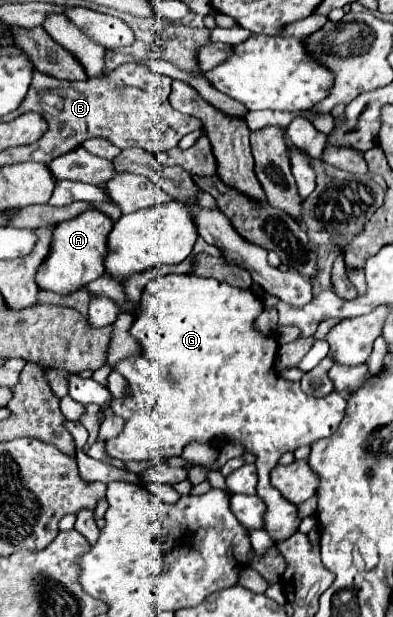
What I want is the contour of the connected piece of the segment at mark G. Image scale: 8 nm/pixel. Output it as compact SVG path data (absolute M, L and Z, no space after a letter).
M168 274L168 276L160 276L152 282L148 282L142 290L142 296L140 296L140 304L142 304L142 312L136 316L132 328L130 328L130 334L140 342L140 348L142 348L142 356L140 358L126 358L122 362L116 364L116 372L120 372L126 380L128 380L128 386L132 390L132 398L138 402L140 410L126 422L126 428L120 436L112 438L106 442L104 450L110 458L116 458L116 460L122 460L122 462L130 462L130 460L166 460L166 458L172 458L172 456L180 456L182 448L192 442L192 440L198 440L198 442L210 442L214 438L218 438L220 434L226 434L230 436L234 442L242 442L246 446L248 452L252 452L256 456L256 468L258 468L258 496L260 500L264 500L266 504L266 512L264 512L264 530L270 534L270 538L274 542L280 542L280 540L286 540L288 536L292 536L296 530L298 530L298 508L294 504L290 504L288 500L282 500L280 492L276 492L276 488L270 486L270 470L276 466L278 458L284 454L284 452L292 452L296 450L298 446L306 446L306 444L312 444L320 438L326 438L330 434L334 434L340 426L340 420L344 418L344 410L346 410L346 398L340 396L338 392L332 392L326 396L326 400L322 398L312 398L308 394L302 392L300 384L298 382L288 382L284 378L280 378L278 374L274 374L270 368L274 364L274 356L276 356L276 350L278 350L278 342L272 338L272 336L262 336L260 332L254 330L254 318L262 312L262 302L258 296L254 296L250 290L242 290L242 288L234 288L226 282L220 282L220 280L214 280L214 278L200 278L200 276L194 276L194 274L186 274L186 276L178 276L178 274Z

